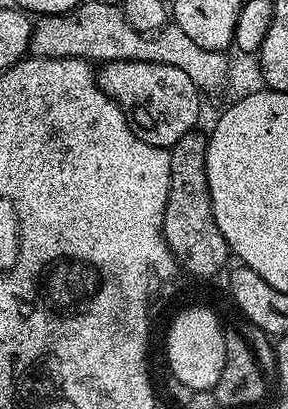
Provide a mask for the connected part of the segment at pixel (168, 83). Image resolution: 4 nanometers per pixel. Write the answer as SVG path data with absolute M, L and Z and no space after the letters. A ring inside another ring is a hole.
M107 61L97 70L102 90L126 113L134 133L144 143L169 149L186 133L195 132L198 123L200 91L180 67L155 61Z

